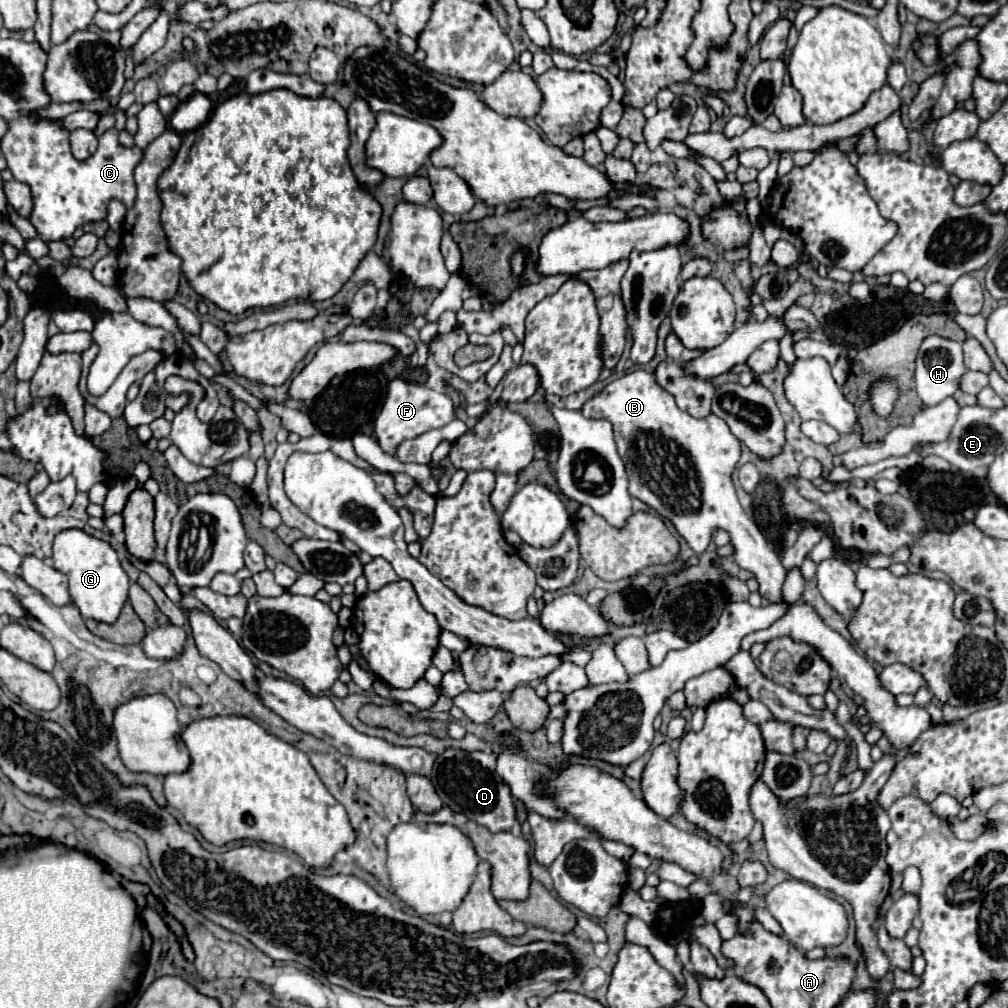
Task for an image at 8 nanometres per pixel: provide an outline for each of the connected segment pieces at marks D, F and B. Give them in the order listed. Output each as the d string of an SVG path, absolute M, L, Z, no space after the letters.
M447 749L445 753L437 755L435 767L429 775L431 783L437 789L441 801L457 813L467 815L469 819L477 821L479 825L487 827L493 833L509 831L515 823L515 807L509 787L501 781L495 773L495 755L493 753L465 753L461 749Z
M397 377L389 383L387 399L383 403L383 429L377 431L379 433L377 435L379 445L385 453L395 455L395 449L403 441L415 439L429 429L445 427L453 419L455 419L455 409L453 409L453 401L451 401L449 395L437 393L437 391L433 391L433 389L421 385L421 383L411 383L411 381L405 381L405 379Z
M643 369L605 385L603 391L581 407L581 415L587 419L605 419L613 425L617 451L625 463L629 493L633 497L669 519L695 553L703 553L709 547L715 529L729 531L737 565L755 575L759 593L767 601L781 603L785 569L775 547L739 505L731 473L741 455L741 441L729 431L723 419L715 415L695 419L681 411L675 399L657 385L653 373Z

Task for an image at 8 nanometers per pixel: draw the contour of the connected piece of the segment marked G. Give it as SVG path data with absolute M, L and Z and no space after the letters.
M81 529L61 531L53 543L53 567L67 575L71 601L77 605L85 619L95 619L101 623L117 621L123 603L127 601L129 577L109 543L91 537Z

